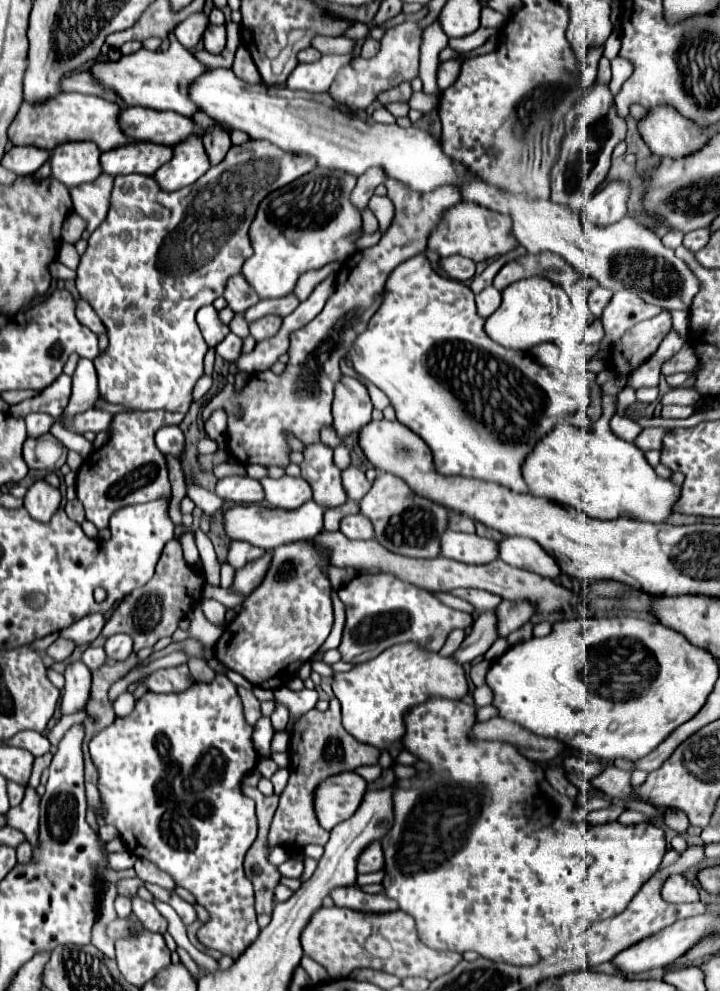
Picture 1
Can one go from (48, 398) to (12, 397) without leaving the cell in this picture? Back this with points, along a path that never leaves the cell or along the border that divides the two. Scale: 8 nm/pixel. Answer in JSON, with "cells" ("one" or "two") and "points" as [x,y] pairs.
{"cells":"two","points":[[10,406],[17,405],[17,403],[25,402],[27,399],[36,398],[36,396],[39,395],[40,392]]}

